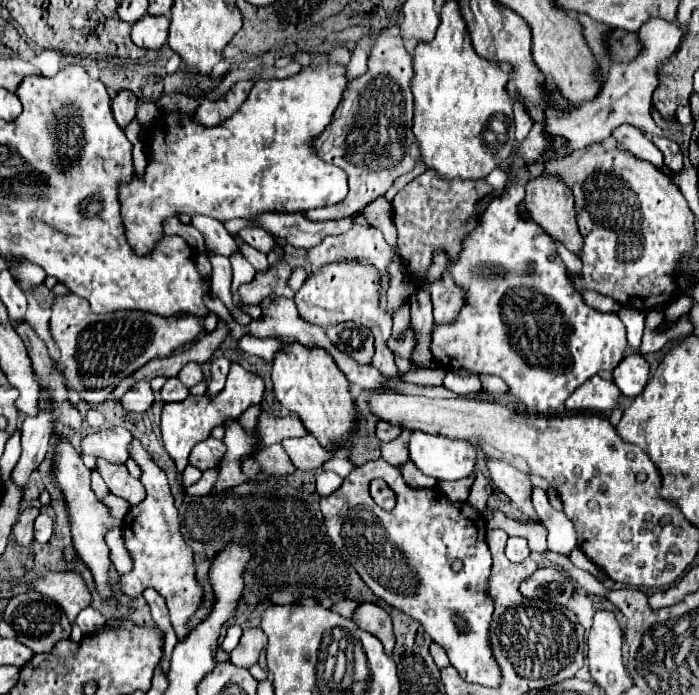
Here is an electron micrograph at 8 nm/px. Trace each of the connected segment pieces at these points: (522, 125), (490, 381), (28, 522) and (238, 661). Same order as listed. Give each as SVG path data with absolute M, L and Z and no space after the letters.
M515 101L515 105L513 105L513 111L515 111L515 127L517 127L517 141L523 141L523 139L527 137L527 133L531 131L531 125L533 125L533 121L531 121L531 117L527 115L527 111L525 111L523 103Z
M481 375L481 385L487 393L497 395L497 393L507 393L509 387L507 383L503 383L499 377L491 377L491 375Z
M27 507L25 511L21 511L21 515L13 527L13 535L19 545L29 545L33 541L33 523L35 523L37 515L39 515L37 507Z
M259 627L243 631L239 645L231 651L231 663L235 663L235 667L249 669L251 665L257 663L259 653L265 645L267 645L267 637L263 635L263 631Z

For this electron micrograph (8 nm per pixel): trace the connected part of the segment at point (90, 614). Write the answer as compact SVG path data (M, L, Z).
M88 607L79 613L75 619L75 623L80 627L82 632L86 634L94 633L99 627L102 627L107 618L98 610Z

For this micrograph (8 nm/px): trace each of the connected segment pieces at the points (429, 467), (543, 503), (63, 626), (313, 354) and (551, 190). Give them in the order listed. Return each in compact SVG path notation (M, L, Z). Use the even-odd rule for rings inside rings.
M411 431L407 451L419 471L439 481L463 479L475 467L475 447L469 441Z
M533 489L533 505L539 523L547 529L547 547L549 551L561 553L561 555L571 555L571 551L577 547L577 537L573 523L559 511L555 511L549 505L547 491L545 489Z
M37 591L15 593L9 599L9 605L3 613L3 621L7 621L15 629L17 641L27 645L33 653L47 653L53 649L53 645L59 639L69 639L69 635L71 635L71 623L67 619L63 607L59 603L55 603L53 599L49 599L47 595L37 593Z
M293 343L277 353L271 379L277 401L285 409L295 413L303 421L307 433L315 435L327 451L351 447L349 439L359 429L359 411L349 393L349 381L327 351L309 349L301 343Z
M539 175L539 177L533 177L527 181L525 185L525 205L527 205L527 211L531 213L533 221L537 225L541 225L551 237L555 235L555 239L559 239L569 251L573 251L575 255L581 253L581 247L583 247L583 237L577 229L577 221L575 221L575 209L573 209L573 195L569 191L569 187L561 181L559 175Z

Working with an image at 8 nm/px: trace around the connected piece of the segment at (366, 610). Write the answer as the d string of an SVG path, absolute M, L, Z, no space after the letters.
M361 603L353 615L355 623L373 633L377 639L381 639L387 655L393 655L393 647L395 647L395 635L393 635L393 623L389 613L373 603Z

